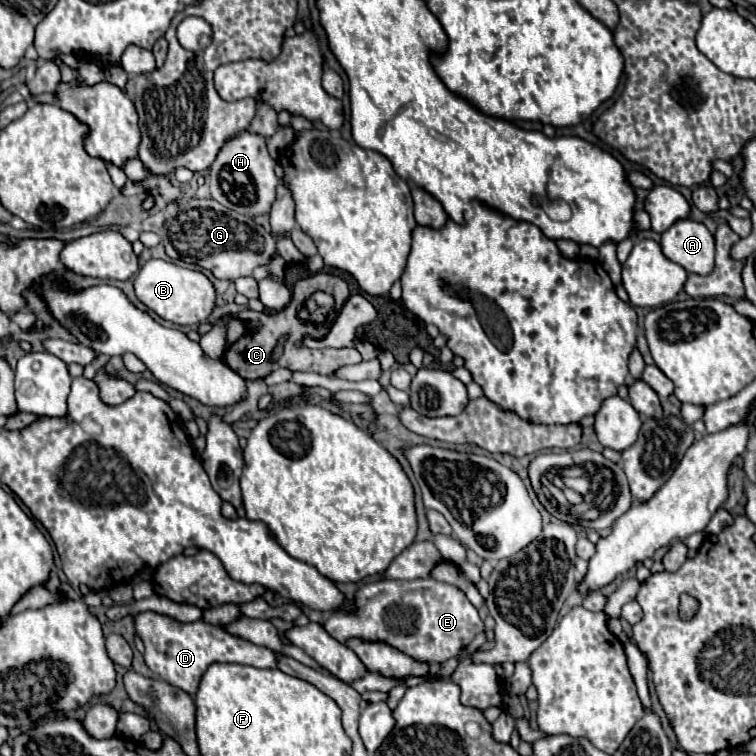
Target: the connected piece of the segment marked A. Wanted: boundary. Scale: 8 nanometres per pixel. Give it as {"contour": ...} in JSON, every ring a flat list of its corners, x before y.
{"contour":[[677,220,661,234,661,250,689,274,707,276,713,272,715,238,701,222]]}

